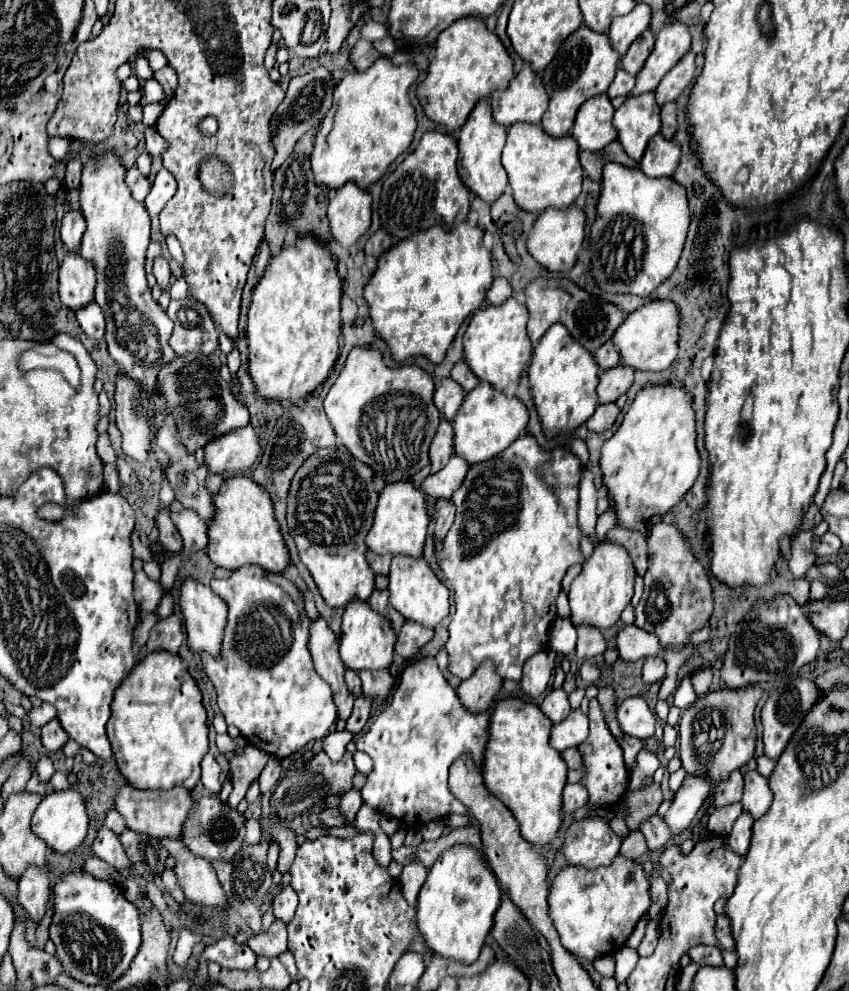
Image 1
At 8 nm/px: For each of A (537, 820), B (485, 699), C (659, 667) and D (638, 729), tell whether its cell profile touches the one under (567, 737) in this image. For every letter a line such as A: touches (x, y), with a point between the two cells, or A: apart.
A: touches (550, 743)
B: apart
C: apart
D: apart

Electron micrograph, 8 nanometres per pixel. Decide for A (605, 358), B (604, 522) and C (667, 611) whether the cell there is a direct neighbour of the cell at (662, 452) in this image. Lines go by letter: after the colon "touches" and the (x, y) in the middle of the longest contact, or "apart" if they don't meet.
A: apart
B: touches (616, 513)
C: touches (654, 525)

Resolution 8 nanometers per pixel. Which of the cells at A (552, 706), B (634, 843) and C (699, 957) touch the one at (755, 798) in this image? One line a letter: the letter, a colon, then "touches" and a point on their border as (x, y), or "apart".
A: apart
B: apart
C: apart

